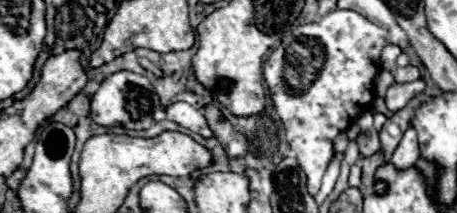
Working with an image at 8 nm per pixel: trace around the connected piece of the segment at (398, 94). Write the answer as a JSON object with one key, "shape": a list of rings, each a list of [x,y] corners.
{"shape":[[[416,79],[416,81],[412,81],[412,83],[404,83],[404,85],[394,83],[394,85],[388,89],[388,93],[386,93],[386,107],[388,107],[390,111],[400,111],[412,97],[420,95],[420,93],[424,91],[424,87],[426,87],[424,79]]]}

